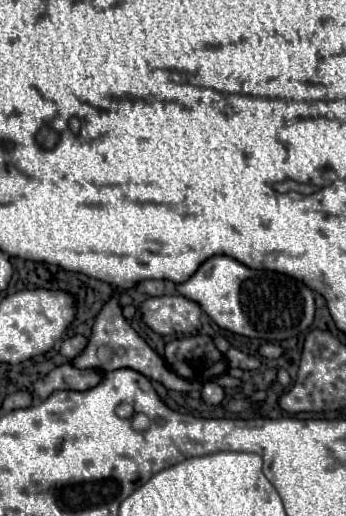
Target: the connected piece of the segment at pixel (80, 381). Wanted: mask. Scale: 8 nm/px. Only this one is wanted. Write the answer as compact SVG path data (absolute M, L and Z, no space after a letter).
M71 362L57 366L45 378L37 380L35 394L43 400L55 390L87 390L101 382L99 370L79 370Z

